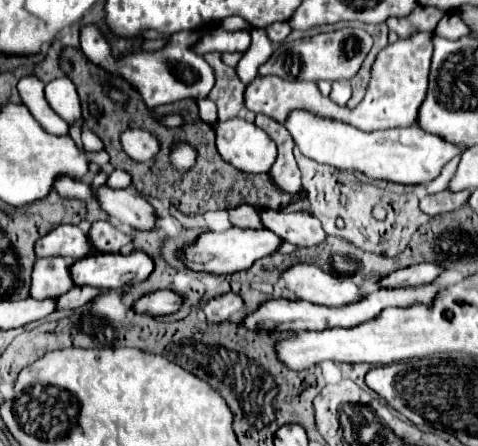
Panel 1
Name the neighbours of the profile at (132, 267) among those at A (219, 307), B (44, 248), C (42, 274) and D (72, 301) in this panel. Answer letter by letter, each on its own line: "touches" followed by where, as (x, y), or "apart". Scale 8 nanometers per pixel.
A: apart
B: touches (83, 257)
C: touches (69, 273)
D: touches (88, 286)

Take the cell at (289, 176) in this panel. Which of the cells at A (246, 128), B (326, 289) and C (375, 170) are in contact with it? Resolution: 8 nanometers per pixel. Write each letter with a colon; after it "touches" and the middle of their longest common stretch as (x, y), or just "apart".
A: touches (270, 139)
B: apart
C: touches (289, 133)

